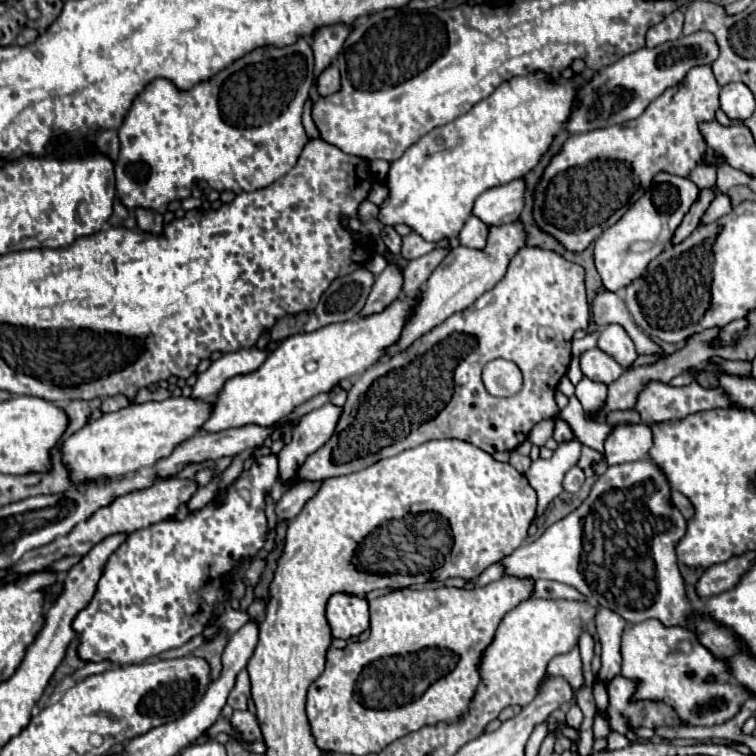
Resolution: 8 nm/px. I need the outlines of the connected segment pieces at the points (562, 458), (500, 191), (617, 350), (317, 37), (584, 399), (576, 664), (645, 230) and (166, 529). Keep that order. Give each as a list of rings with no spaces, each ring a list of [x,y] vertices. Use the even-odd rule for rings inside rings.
[[[572,440],[568,444],[560,444],[550,460],[540,458],[540,460],[532,462],[530,470],[526,472],[526,478],[538,494],[536,518],[540,518],[546,512],[548,504],[562,492],[560,484],[562,484],[564,472],[568,472],[568,468],[572,468],[576,464],[576,460],[580,456],[580,448],[582,448],[582,444],[578,440]]]
[[[522,178],[490,188],[476,200],[472,214],[478,216],[488,226],[512,222],[524,210],[524,194],[526,194],[526,180]]]
[[[606,324],[598,336],[598,348],[608,352],[618,364],[622,364],[622,368],[626,370],[638,356],[632,338],[628,336],[628,332],[624,332],[624,328],[620,328],[620,324]]]
[[[336,24],[336,26],[328,26],[328,28],[320,28],[314,36],[312,36],[312,50],[314,50],[314,58],[316,58],[316,68],[314,72],[320,74],[340,52],[346,36],[348,36],[350,28]]]
[[[586,376],[576,384],[576,398],[580,400],[586,412],[596,412],[606,400],[606,394],[608,394],[606,384],[596,384],[594,380],[588,380]]]
[[[574,648],[568,654],[560,654],[556,658],[550,660],[548,668],[546,668],[546,676],[540,682],[538,690],[542,690],[544,682],[548,682],[550,678],[564,678],[574,690],[582,690],[584,688],[584,676],[582,676],[582,662],[580,662],[580,654],[578,648]]]
[[[660,172],[654,176],[652,188],[636,204],[632,204],[614,226],[602,232],[602,236],[594,244],[594,260],[596,270],[602,278],[602,286],[608,288],[608,292],[618,292],[620,288],[626,288],[632,280],[642,276],[650,260],[654,260],[670,244],[674,230],[680,226],[684,214],[696,202],[698,192],[700,190],[692,180]]]
[[[270,454],[270,456],[256,458],[254,464],[252,464],[252,468],[250,468],[250,470],[244,470],[244,472],[230,484],[230,488],[226,488],[224,492],[222,492],[222,490],[216,490],[214,500],[208,502],[204,508],[200,508],[200,510],[196,510],[196,512],[190,512],[184,520],[176,520],[176,518],[172,518],[172,520],[162,520],[160,524],[150,524],[148,528],[140,528],[140,530],[132,532],[130,536],[126,536],[124,544],[120,544],[120,548],[108,558],[108,564],[104,566],[104,572],[102,572],[102,576],[100,576],[100,584],[98,584],[98,588],[96,588],[96,594],[94,594],[94,598],[90,600],[88,608],[80,610],[78,616],[76,616],[76,620],[74,620],[74,624],[72,624],[74,632],[80,636],[80,638],[78,638],[78,640],[80,640],[80,644],[78,644],[78,656],[80,656],[80,660],[84,660],[84,662],[104,662],[104,660],[110,660],[114,666],[142,664],[142,662],[148,662],[148,660],[160,656],[160,654],[166,652],[166,650],[180,648],[180,646],[184,646],[186,642],[190,642],[194,636],[202,634],[204,628],[206,628],[208,624],[212,624],[214,618],[216,618],[216,614],[214,614],[216,604],[226,600],[224,582],[228,582],[228,580],[232,578],[234,568],[236,568],[242,560],[254,558],[254,556],[262,550],[262,546],[264,546],[264,542],[266,542],[266,530],[268,530],[268,528],[266,528],[266,512],[264,512],[264,510],[266,510],[266,494],[270,494],[270,490],[272,490],[272,486],[276,484],[276,480],[278,480],[278,460],[276,460],[276,456]]]

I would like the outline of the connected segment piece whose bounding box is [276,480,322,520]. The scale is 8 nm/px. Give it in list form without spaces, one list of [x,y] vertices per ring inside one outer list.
[[[304,480],[298,482],[294,486],[290,486],[282,500],[276,504],[276,514],[280,520],[292,520],[300,514],[300,510],[304,508],[304,504],[318,492],[318,488],[322,486],[322,480]]]

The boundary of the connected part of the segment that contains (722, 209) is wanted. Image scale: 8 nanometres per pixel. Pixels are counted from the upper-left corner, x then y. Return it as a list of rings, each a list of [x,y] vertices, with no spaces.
[[[718,194],[716,200],[712,200],[712,204],[708,206],[706,214],[702,216],[702,224],[708,224],[708,222],[718,220],[720,216],[728,214],[730,210],[732,210],[732,198],[728,194]]]

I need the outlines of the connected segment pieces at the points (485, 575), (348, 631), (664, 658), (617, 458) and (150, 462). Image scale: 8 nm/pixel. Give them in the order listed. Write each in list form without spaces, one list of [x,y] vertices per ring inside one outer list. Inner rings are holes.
[[[496,562],[496,564],[488,566],[488,568],[480,574],[480,578],[482,578],[480,586],[486,586],[486,584],[490,584],[490,582],[494,582],[494,580],[500,580],[502,576],[504,576],[504,568],[500,568],[500,562]]]
[[[332,594],[326,608],[328,624],[334,638],[352,638],[362,634],[370,624],[368,602],[354,594]]]
[[[646,620],[642,624],[626,626],[622,634],[622,676],[638,680],[638,688],[634,698],[648,700],[664,700],[674,706],[678,716],[688,726],[714,726],[724,724],[732,716],[736,716],[750,696],[728,672],[726,664],[714,660],[712,654],[698,644],[696,634],[686,628],[664,628],[658,620]],[[688,640],[692,644],[692,652],[684,654],[676,648],[678,642]],[[686,670],[692,670],[702,676],[712,676],[714,682],[706,682],[698,676],[688,678]]]
[[[618,424],[604,442],[604,458],[612,464],[644,460],[652,448],[652,430],[646,424]]]
[[[172,396],[162,402],[132,404],[118,412],[104,414],[70,436],[62,446],[64,462],[74,482],[126,476],[142,466],[154,466],[156,460],[170,456],[176,446],[192,438],[202,428],[210,414],[212,402],[196,400],[192,396]]]

